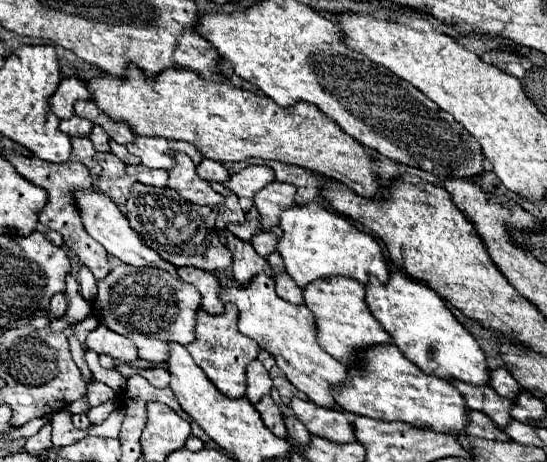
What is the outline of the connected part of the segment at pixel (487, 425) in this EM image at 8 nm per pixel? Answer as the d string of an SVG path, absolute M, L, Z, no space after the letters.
M469 411L469 419L471 419L471 423L465 427L467 435L493 439L493 441L511 441L511 437L501 427L497 427L487 415L481 415L477 411Z

